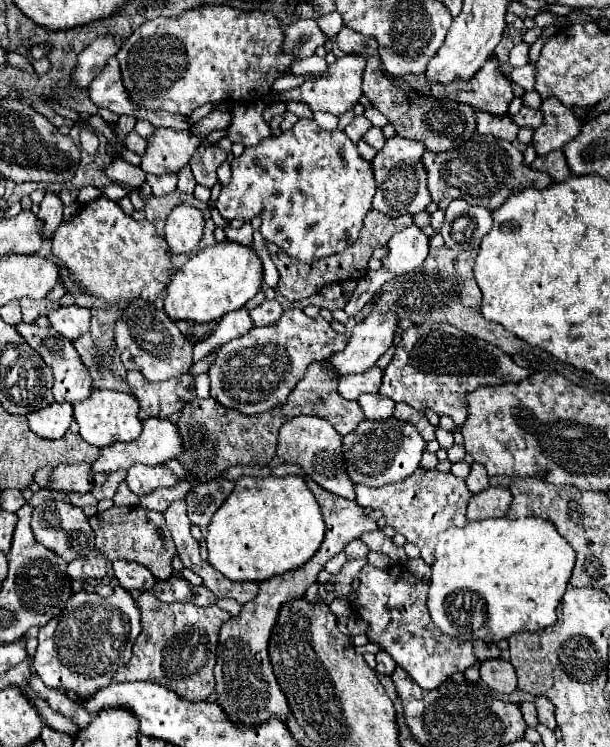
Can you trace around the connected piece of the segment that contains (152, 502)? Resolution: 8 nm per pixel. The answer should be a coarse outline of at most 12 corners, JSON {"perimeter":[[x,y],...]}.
{"perimeter":[[187,480],[141,496],[139,506],[165,512],[171,502],[185,498]]}

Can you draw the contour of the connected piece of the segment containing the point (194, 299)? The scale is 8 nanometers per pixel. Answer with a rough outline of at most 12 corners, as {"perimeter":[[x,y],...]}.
{"perimeter":[[219,242],[171,276],[165,314],[205,324],[261,290],[253,248]]}

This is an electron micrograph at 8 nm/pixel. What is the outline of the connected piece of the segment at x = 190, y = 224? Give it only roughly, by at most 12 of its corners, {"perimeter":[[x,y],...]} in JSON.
{"perimeter":[[189,204],[173,208],[165,240],[187,254],[203,238],[203,214]]}

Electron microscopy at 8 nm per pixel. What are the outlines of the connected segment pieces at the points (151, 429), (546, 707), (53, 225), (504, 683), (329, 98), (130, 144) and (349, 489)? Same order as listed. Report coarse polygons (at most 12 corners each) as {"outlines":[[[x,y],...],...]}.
{"outlines":[[[149,418],[133,442],[101,448],[91,472],[159,466],[183,452],[169,420]],[[535,698],[539,722],[551,730],[555,708],[547,698]],[[47,190],[37,214],[43,238],[63,222],[63,202]],[[481,662],[481,680],[499,694],[517,690],[511,662]],[[337,58],[319,80],[283,91],[281,100],[341,116],[363,96],[365,60]],[[133,130],[125,138],[127,149],[143,156],[147,140]],[[315,416],[279,430],[277,456],[355,500],[341,436]]]}

